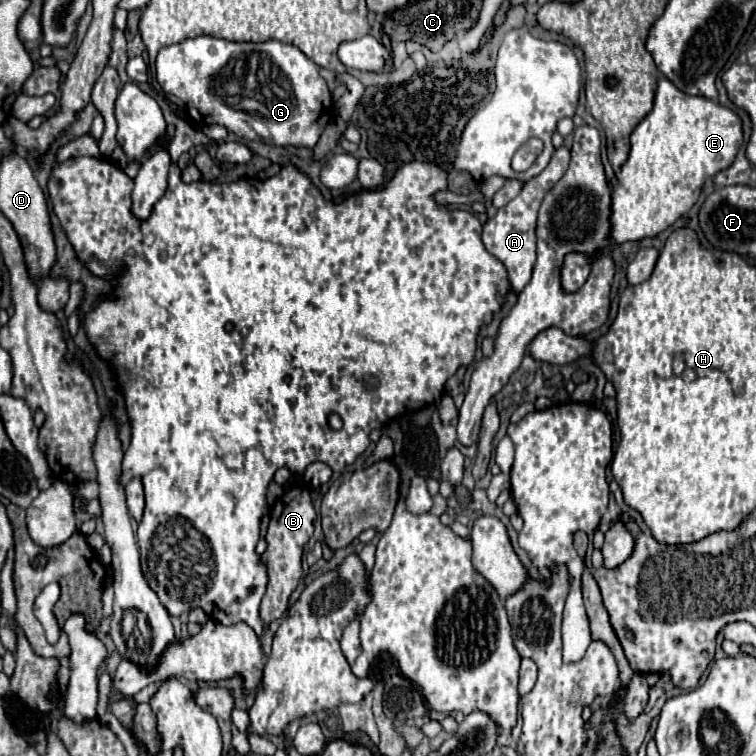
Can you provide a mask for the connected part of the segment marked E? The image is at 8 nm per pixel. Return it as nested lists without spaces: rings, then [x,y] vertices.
[[[660,77],[654,109],[632,131],[632,149],[628,161],[609,181],[612,189],[610,241],[614,241],[614,245],[626,241],[642,241],[646,237],[656,237],[666,227],[670,227],[678,217],[692,209],[692,205],[698,201],[698,195],[706,179],[716,175],[720,169],[728,167],[734,161],[740,143],[742,121],[734,111],[722,107],[720,103],[714,103],[712,99],[686,95],[666,77]]]

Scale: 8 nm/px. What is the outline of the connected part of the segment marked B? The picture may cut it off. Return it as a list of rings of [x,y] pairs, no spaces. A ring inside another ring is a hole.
[[[294,487],[286,491],[282,495],[282,501],[278,501],[272,511],[268,533],[266,533],[268,549],[262,555],[262,563],[266,565],[268,577],[270,577],[268,587],[266,587],[266,597],[262,599],[262,605],[260,605],[260,617],[264,625],[280,619],[288,607],[288,599],[302,577],[304,545],[314,533],[314,521],[316,521],[316,511],[314,511],[310,493],[304,487]]]

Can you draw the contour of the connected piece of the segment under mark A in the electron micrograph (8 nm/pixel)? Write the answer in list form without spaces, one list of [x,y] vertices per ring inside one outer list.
[[[566,147],[556,149],[550,165],[538,177],[528,181],[522,187],[518,197],[514,197],[508,205],[500,207],[498,213],[484,223],[482,241],[484,241],[486,249],[504,263],[514,293],[520,293],[532,277],[532,267],[536,263],[536,217],[538,217],[538,209],[542,205],[542,197],[562,179],[562,175],[568,169],[568,163],[570,163],[570,151]]]

